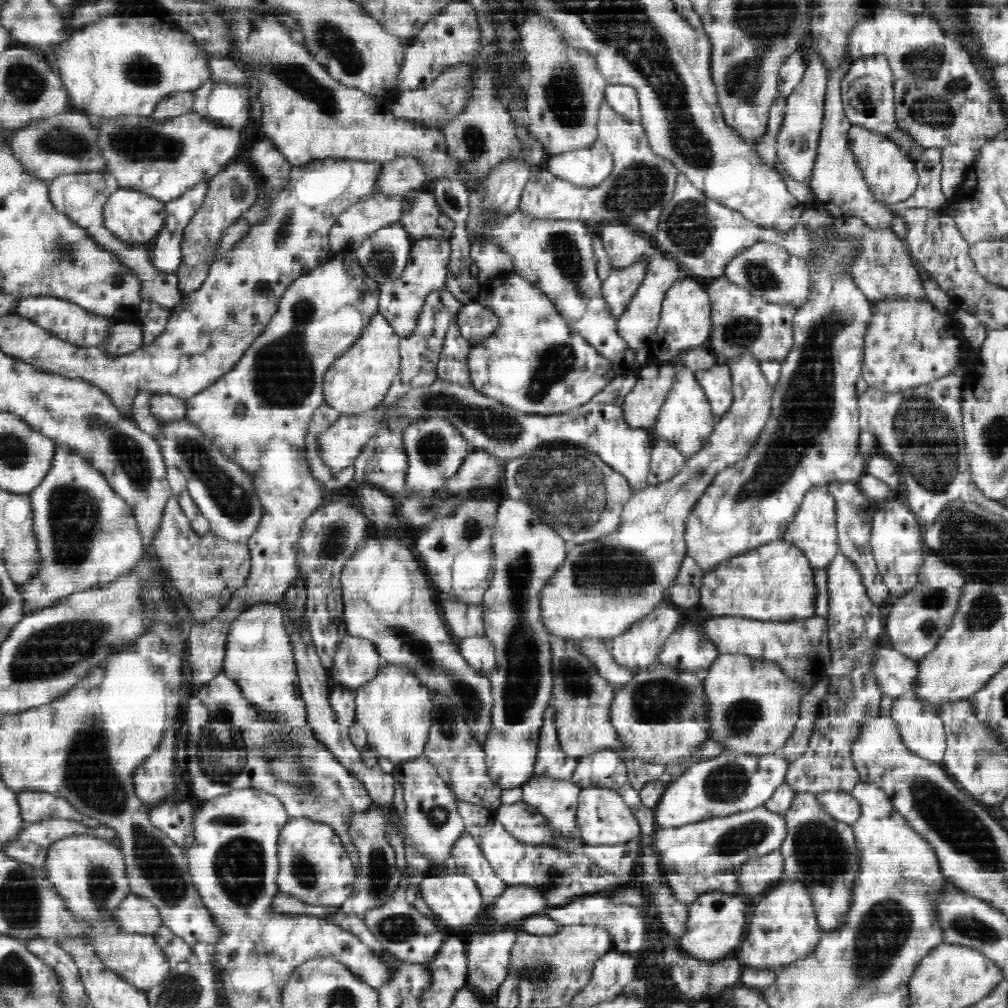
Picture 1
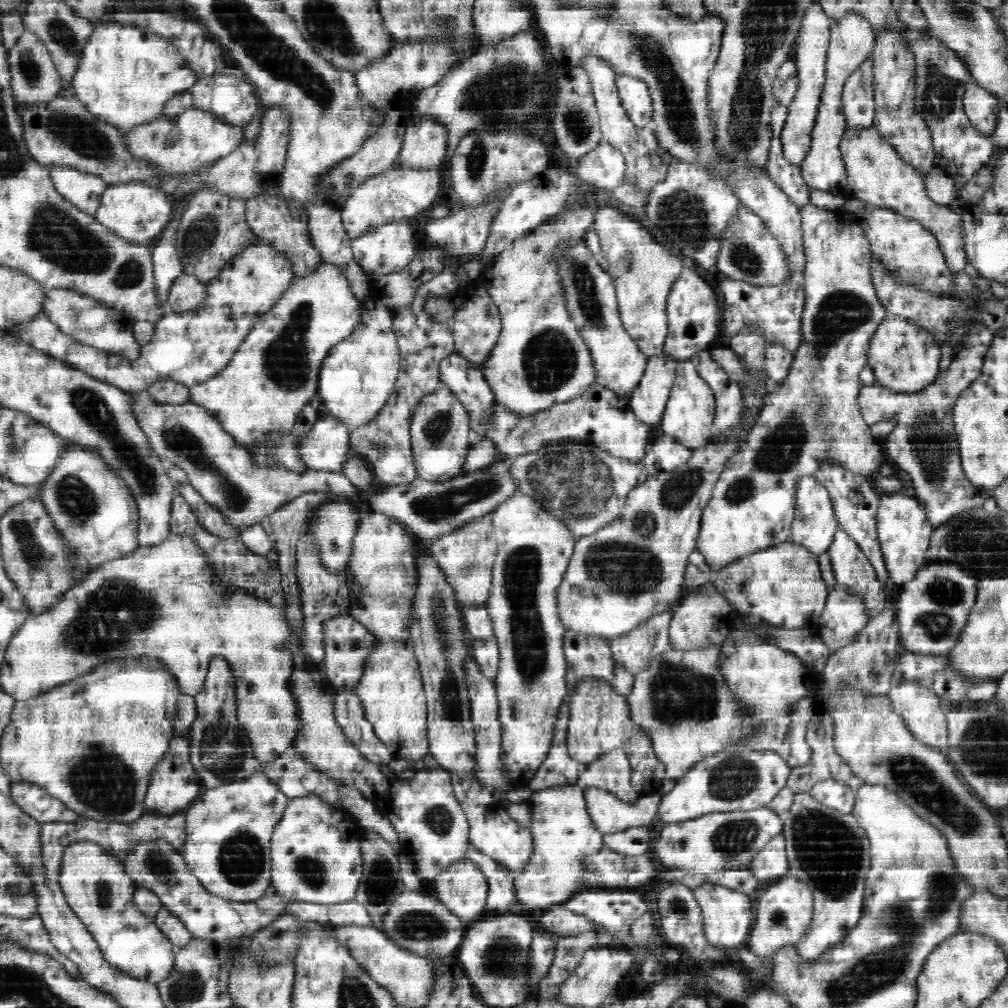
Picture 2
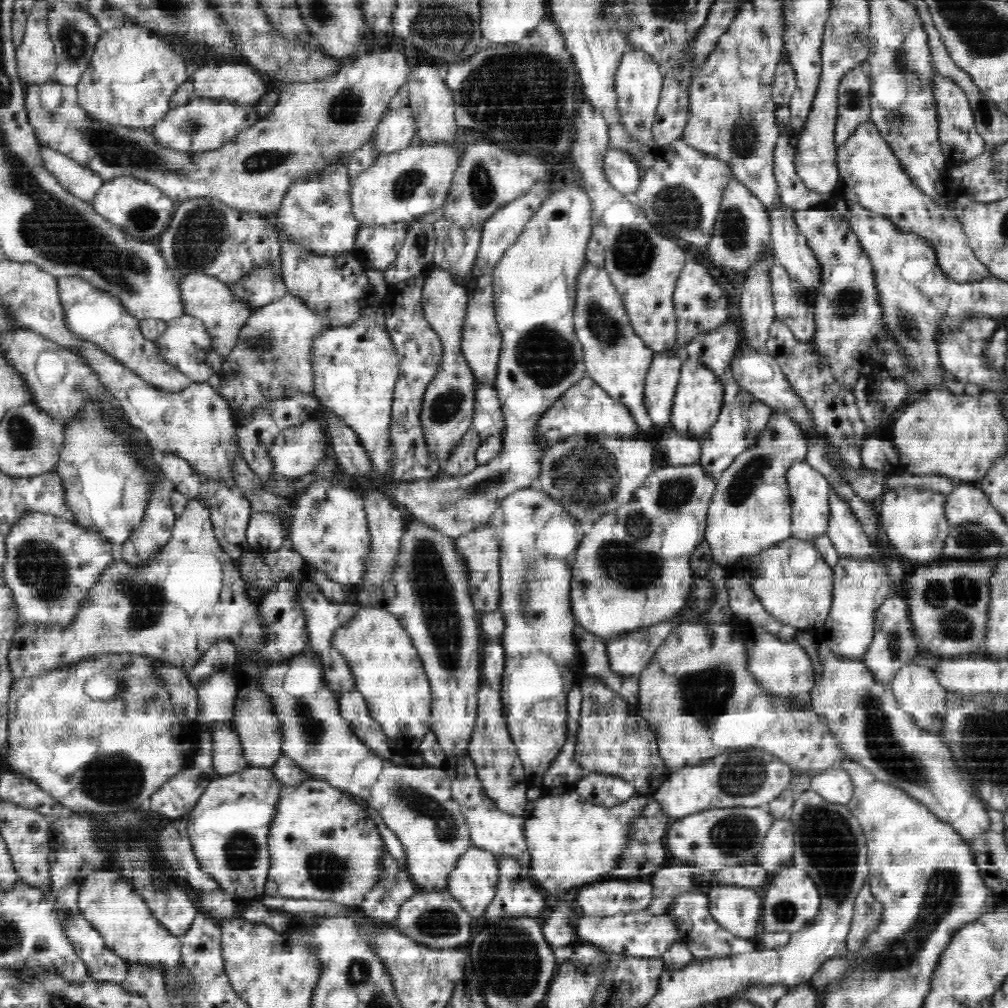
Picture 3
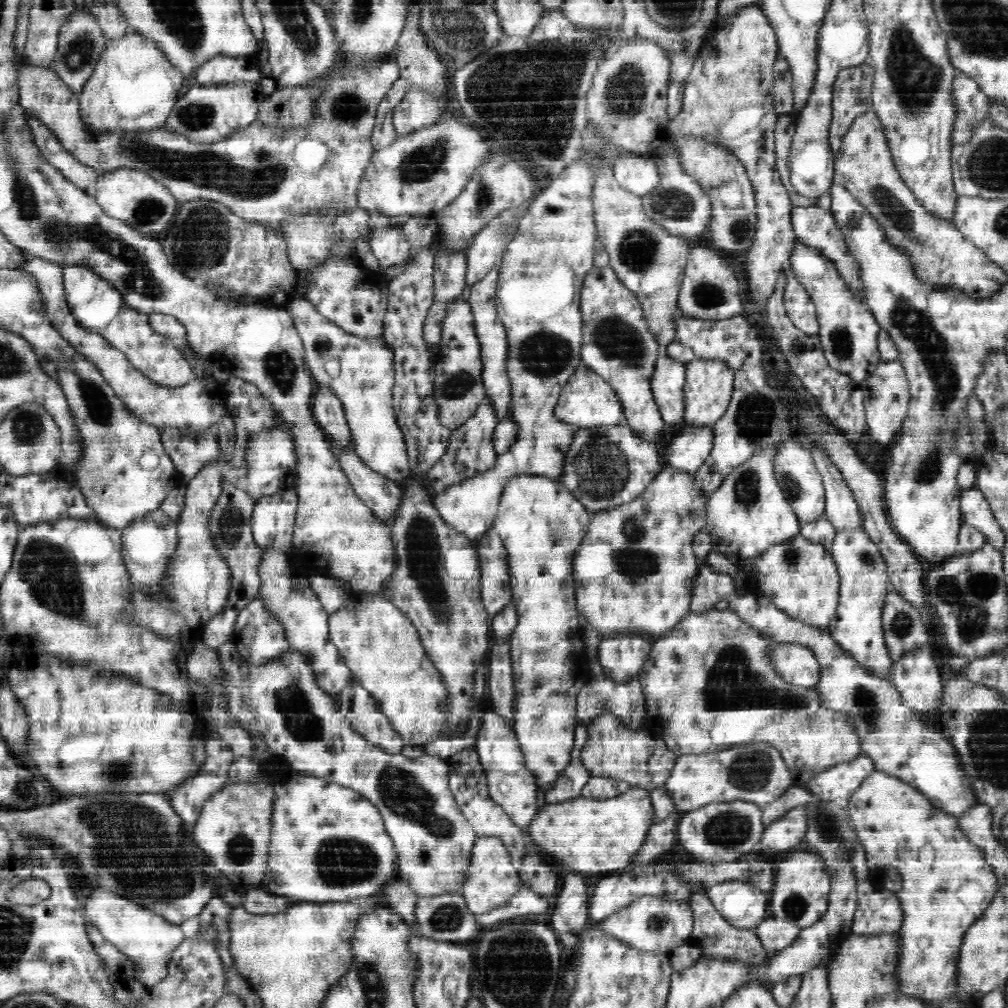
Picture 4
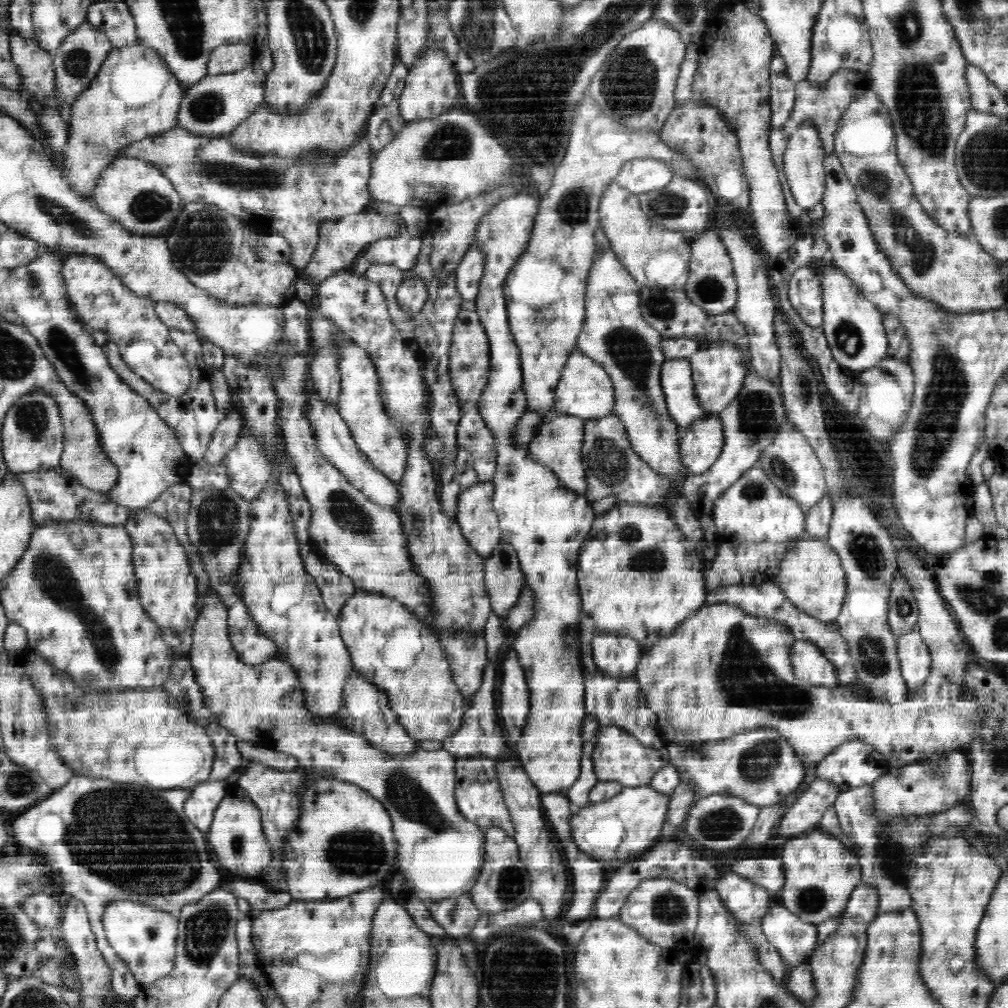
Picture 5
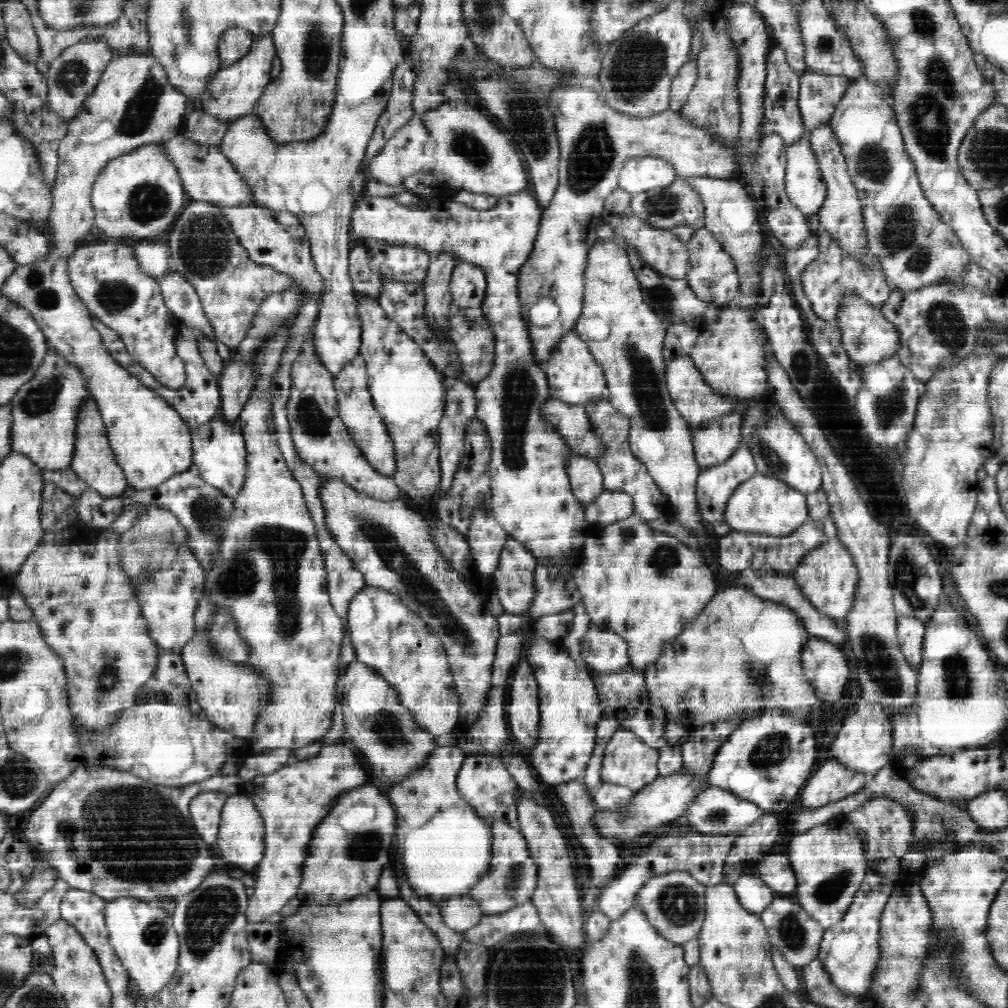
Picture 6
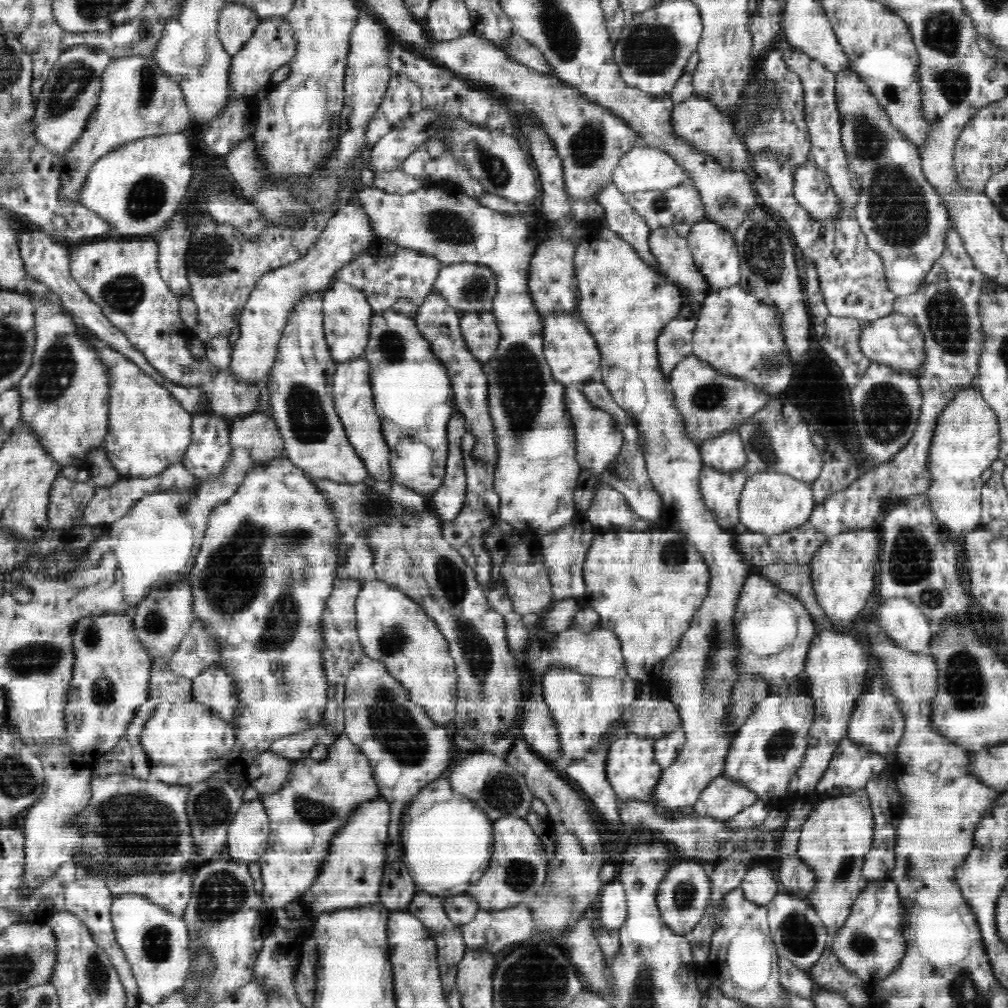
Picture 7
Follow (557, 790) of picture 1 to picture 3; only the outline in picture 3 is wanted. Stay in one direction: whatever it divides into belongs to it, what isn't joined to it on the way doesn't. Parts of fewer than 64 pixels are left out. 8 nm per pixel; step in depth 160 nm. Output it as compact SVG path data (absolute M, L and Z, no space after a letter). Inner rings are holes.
M575 791L558 796L546 793L543 798L530 801L523 814L527 848L531 856L528 875L548 898L560 896L570 888L594 882L619 865L619 858L631 842L635 818L651 799L634 795L616 806L597 805L580 797Z

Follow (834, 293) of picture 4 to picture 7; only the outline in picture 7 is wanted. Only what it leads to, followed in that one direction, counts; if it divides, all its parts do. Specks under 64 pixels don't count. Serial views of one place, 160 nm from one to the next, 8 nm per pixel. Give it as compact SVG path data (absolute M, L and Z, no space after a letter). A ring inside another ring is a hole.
M892 313L878 322L865 322L859 340L860 350L866 358L888 365L896 371L915 374L925 359L923 334L912 319L899 313Z

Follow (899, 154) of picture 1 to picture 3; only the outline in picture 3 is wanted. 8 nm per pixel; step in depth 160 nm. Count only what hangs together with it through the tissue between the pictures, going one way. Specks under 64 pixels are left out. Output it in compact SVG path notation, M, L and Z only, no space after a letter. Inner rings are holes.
M870 120L860 123L846 142L837 145L837 165L840 181L838 186L863 208L880 214L905 234L916 234L924 238L936 252L937 265L944 276L956 282L982 281L992 277L969 246L965 230L949 208L932 201L912 183L890 145Z

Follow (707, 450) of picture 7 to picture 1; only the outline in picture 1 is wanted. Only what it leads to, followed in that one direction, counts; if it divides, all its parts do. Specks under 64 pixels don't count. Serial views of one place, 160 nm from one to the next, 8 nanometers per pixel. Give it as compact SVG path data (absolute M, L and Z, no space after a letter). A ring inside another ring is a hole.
M659 439L651 450L648 483L652 486L666 482L684 468L686 457L670 441Z

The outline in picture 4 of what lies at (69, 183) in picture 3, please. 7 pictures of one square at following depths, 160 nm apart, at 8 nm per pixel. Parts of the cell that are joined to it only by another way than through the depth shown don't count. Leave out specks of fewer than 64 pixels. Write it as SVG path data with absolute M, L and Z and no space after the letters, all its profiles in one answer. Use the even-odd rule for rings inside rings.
M31 115L28 116L28 126L42 157L57 168L70 183L76 184L76 187L84 192L90 185L97 184L100 175L92 167L76 160L74 155L60 144L48 126Z

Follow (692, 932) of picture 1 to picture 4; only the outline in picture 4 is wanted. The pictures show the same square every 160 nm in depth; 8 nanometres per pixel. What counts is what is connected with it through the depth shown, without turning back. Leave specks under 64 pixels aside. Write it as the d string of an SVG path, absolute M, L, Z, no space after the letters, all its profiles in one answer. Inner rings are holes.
M718 882L705 892L732 926L752 929L768 916L769 892L746 882Z

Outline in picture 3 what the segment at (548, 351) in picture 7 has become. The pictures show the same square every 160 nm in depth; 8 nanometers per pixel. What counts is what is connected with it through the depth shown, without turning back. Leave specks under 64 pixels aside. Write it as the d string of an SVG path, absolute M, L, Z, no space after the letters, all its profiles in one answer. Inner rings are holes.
M581 378L570 386L558 401L543 414L535 424L535 434L549 447L558 441L578 435L606 434L618 438L633 438L641 435L632 413L623 404L612 398L593 378Z

